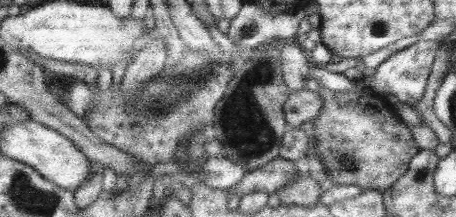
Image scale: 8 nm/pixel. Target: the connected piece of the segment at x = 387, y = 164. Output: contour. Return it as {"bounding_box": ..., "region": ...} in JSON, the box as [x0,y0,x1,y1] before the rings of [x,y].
{"bounding_box":[309,86,418,192],"region":[[[318,86],[321,108],[313,122],[309,139],[316,140],[316,153],[322,160],[332,186],[357,185],[362,192],[387,190],[407,170],[408,162],[418,153],[411,131],[393,116],[383,115],[367,100],[371,92],[363,89],[331,91]]]}

